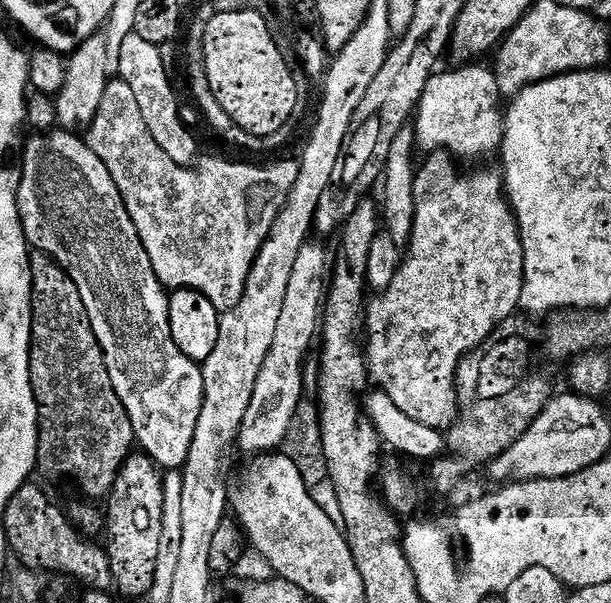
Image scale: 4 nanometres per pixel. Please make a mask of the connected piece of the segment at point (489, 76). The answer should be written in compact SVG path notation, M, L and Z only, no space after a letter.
M456 66L453 72L443 72L443 70L437 71L433 76L426 82L426 86L422 90L422 98L419 104L416 106L414 113L414 131L416 133L416 143L422 149L425 148L425 153L431 154L437 150L443 150L453 157L459 158L461 161L464 160L476 160L479 156L488 156L491 154L499 153L500 144L504 141L504 112L502 111L502 97L498 90L498 82L496 81L495 71L491 67L488 68L468 68L472 66Z

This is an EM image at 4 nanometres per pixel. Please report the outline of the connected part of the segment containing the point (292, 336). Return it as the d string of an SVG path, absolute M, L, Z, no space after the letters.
M305 242L302 246L298 258L294 258L294 270L290 270L290 286L286 286L286 302L282 302L282 315L278 318L278 326L274 326L274 340L270 342L270 352L262 362L262 370L258 370L258 382L254 382L254 395L250 398L250 407L246 409L246 418L242 418L242 426L238 437L238 448L244 452L256 452L255 454L272 454L283 445L288 429L290 429L291 419L294 418L295 410L298 409L298 402L306 396L304 390L304 354L312 344L312 339L317 339L318 329L322 324L322 305L326 299L326 277L330 272L330 256L324 253L324 248L320 244Z

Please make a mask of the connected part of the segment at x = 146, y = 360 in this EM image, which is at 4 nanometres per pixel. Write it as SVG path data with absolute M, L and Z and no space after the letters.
M51 130L32 137L34 137L33 140L29 144L27 141L22 148L22 159L19 161L20 185L16 195L20 221L24 227L24 236L35 251L44 252L50 258L54 258L57 264L62 265L67 270L70 278L74 278L74 282L82 294L82 302L90 314L94 334L104 351L106 370L110 370L110 382L114 382L114 390L118 394L118 398L122 398L122 406L126 406L126 414L130 418L132 428L136 431L136 444L139 451L149 456L155 464L159 464L161 469L183 469L190 454L190 442L194 442L194 426L198 422L198 414L202 410L202 402L204 401L204 374L201 365L197 361L186 358L186 354L182 354L182 350L178 350L178 346L174 342L170 330L170 318L168 317L169 293L154 274L150 254L146 254L146 246L142 246L142 238L138 238L138 230L126 210L122 194L118 190L114 178L110 178L110 170L106 170L102 158L98 158L98 154L94 154L94 150L90 150L88 143L71 131Z

